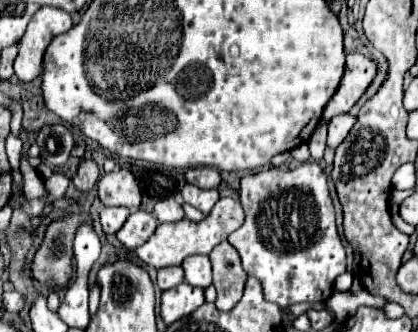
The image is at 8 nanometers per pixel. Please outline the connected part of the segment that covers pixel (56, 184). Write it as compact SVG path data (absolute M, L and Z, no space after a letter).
M55 172L45 182L47 182L47 190L51 190L51 194L47 196L47 204L53 204L55 198L61 198L67 192L67 186L69 186L69 178L63 176L63 174L59 174L59 172Z

